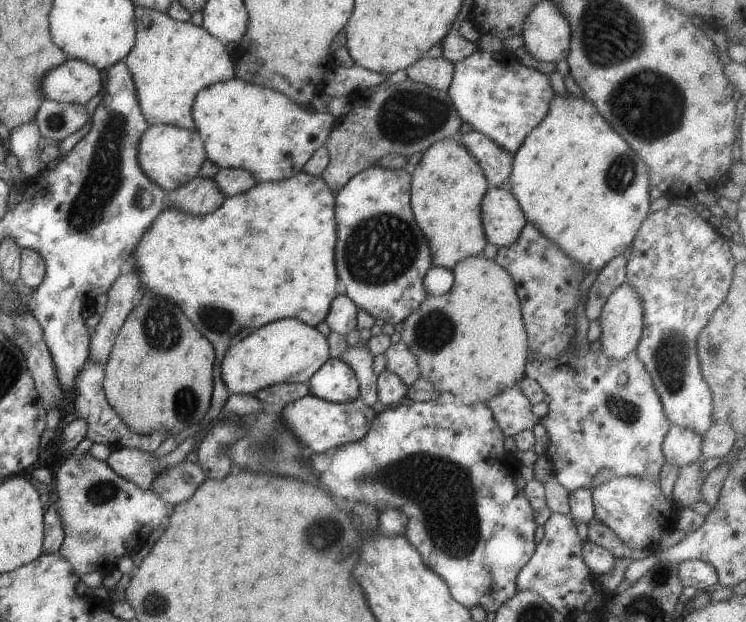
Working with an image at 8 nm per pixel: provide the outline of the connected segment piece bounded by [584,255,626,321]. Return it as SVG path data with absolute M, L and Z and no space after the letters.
M623 255L613 257L598 270L584 304L584 315L589 321L599 318L607 297L624 282L625 275L626 260Z

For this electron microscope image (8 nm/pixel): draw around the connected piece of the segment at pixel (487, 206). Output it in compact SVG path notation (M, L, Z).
M489 187L480 206L486 242L501 248L511 244L526 223L524 214L509 189Z

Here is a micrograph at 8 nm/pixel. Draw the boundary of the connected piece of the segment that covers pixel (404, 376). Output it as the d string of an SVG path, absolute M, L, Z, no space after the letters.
M403 341L390 344L384 350L383 356L386 360L384 368L397 375L403 384L411 386L420 376L418 358L414 356Z

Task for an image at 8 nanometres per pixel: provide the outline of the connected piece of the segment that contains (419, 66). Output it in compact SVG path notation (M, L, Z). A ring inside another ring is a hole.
M425 56L405 69L407 78L413 82L445 91L453 76L454 63L441 56L433 58Z

